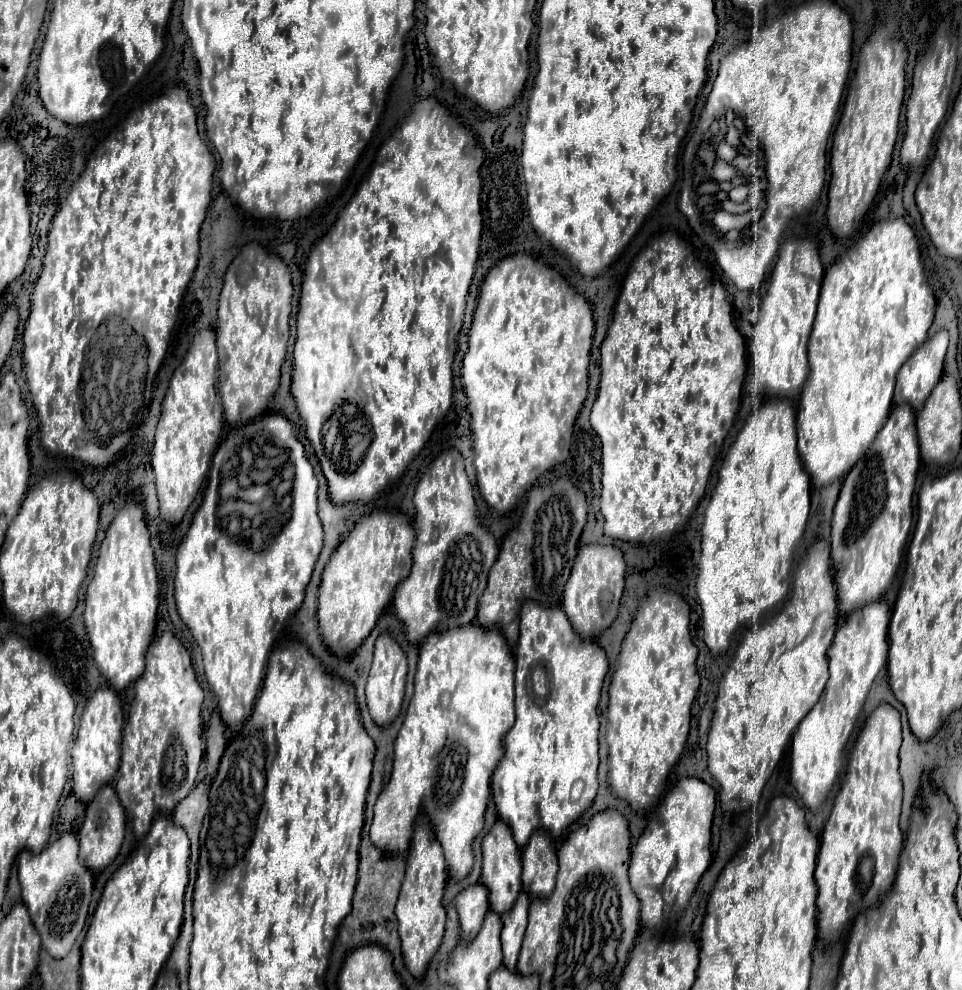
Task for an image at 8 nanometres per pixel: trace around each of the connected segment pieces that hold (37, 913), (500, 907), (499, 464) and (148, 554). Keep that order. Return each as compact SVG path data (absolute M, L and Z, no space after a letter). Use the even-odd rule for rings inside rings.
M74 834L60 836L56 842L48 844L40 854L20 852L18 878L22 884L22 900L28 908L34 928L42 936L44 950L48 950L54 958L64 958L86 924L94 884L92 874L78 860L76 836ZM64 894L66 900L60 900L64 898Z
M498 820L492 830L488 832L488 836L482 842L482 878L480 882L488 888L488 896L490 896L490 910L496 912L498 916L506 914L508 910L512 910L522 884L520 884L520 876L522 876L522 864L520 864L520 850L512 838L512 832L508 828L508 824L504 824L502 820Z
M529 254L500 260L480 286L468 352L463 359L462 384L472 416L472 446L478 490L500 514L516 508L530 486L550 468L562 464L572 446L574 422L588 394L588 364L594 334L592 308L555 269Z
M128 496L126 504L118 510L110 528L106 530L84 608L86 630L94 650L96 666L110 682L112 690L126 690L132 686L132 680L144 672L144 656L154 636L156 612L158 574L150 546L150 532L144 522L142 504Z

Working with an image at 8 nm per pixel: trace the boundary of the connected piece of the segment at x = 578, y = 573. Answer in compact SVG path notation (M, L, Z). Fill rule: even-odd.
M580 546L578 556L572 566L570 580L566 584L562 596L562 610L566 612L572 628L584 638L596 638L602 630L606 630L618 616L620 598L624 592L626 578L626 562L618 548L610 546Z

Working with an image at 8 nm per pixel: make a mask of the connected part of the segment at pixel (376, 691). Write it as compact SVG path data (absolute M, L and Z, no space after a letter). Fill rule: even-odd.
M380 634L376 640L370 678L366 684L368 710L370 710L372 720L378 726L388 726L400 714L402 700L404 700L404 688L406 688L406 654L402 652L400 644L390 634Z

